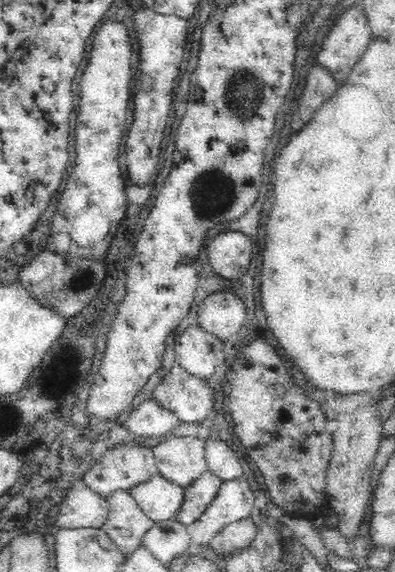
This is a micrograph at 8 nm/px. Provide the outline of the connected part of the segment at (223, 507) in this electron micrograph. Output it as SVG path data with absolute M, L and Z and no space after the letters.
M243 475L236 478L222 481L222 484L217 490L216 496L209 504L209 507L194 521L186 526L190 535L190 543L199 547L208 545L209 540L230 521L235 521L251 515L251 510L254 502L254 493L247 481L247 477Z

